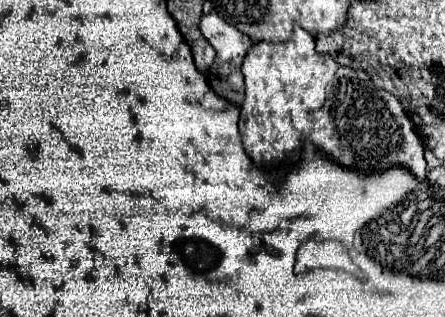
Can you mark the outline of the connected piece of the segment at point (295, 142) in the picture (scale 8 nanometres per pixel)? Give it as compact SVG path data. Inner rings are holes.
M295 26L293 38L283 44L255 44L243 60L243 76L247 88L239 118L243 148L253 164L271 176L271 182L281 180L293 168L305 144L313 144L315 150L349 170L375 174L401 166L419 182L425 180L425 148L421 138L415 134L411 120L403 112L401 102L389 92L375 88L375 84L363 70L343 68L331 56L319 54L315 50L315 38L303 28Z

